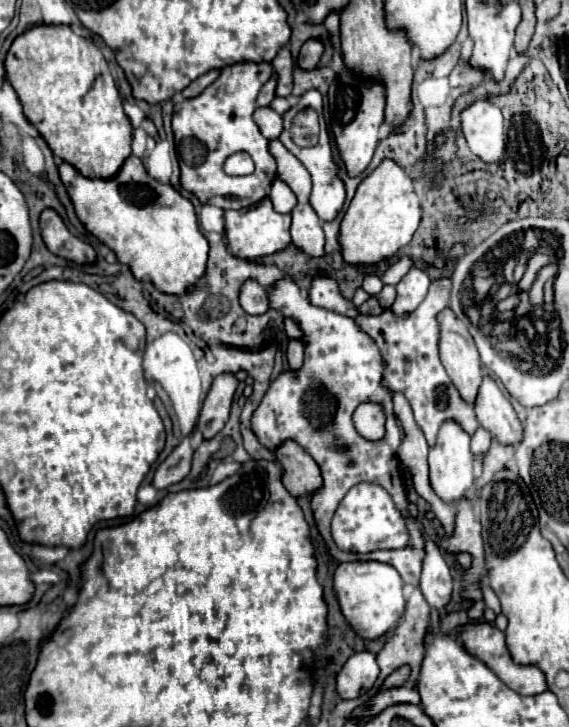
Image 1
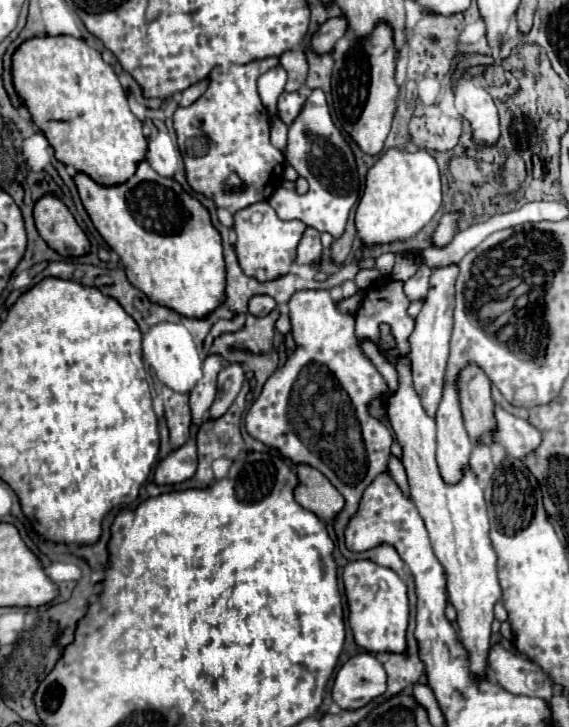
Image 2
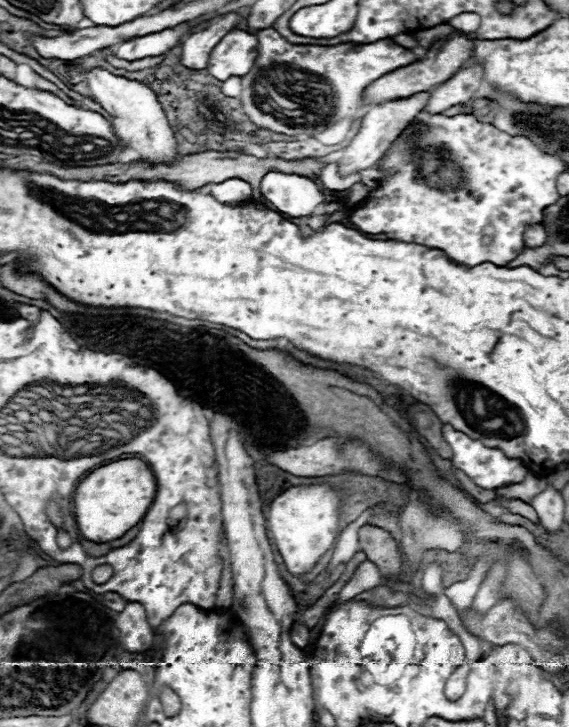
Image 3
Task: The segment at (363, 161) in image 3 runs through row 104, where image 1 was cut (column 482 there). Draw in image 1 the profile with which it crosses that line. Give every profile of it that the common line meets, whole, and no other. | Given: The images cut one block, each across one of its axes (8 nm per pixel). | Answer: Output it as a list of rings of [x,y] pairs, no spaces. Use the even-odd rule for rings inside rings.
[[[488,374],[482,378],[478,396],[474,400],[474,412],[480,424],[490,430],[490,434],[500,442],[516,444],[522,440],[522,424],[510,400]]]

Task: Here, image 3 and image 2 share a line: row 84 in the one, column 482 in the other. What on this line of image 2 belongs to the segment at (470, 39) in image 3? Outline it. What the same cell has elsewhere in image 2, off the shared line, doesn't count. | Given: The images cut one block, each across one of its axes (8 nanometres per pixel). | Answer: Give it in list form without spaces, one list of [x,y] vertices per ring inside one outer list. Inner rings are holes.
[[[468,364],[456,378],[460,408],[464,416],[466,432],[474,442],[482,436],[490,436],[496,428],[494,400],[490,396],[490,380],[480,366]]]

